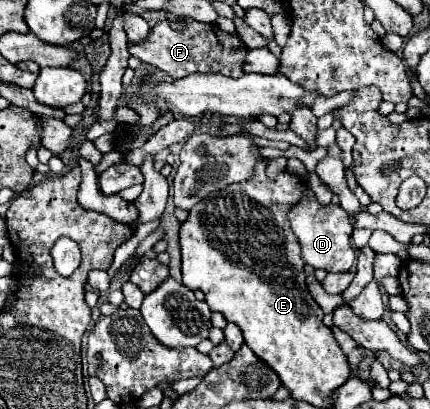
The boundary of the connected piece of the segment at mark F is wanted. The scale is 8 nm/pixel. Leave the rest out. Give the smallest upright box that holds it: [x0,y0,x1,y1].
[127,18,247,80]

